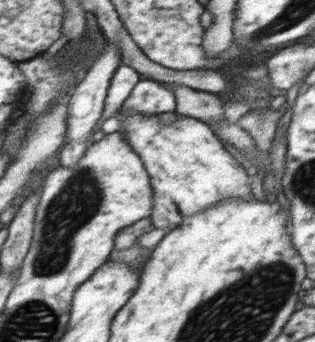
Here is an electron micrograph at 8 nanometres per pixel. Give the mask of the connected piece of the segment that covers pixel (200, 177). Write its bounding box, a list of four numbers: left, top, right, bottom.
[119,113,253,228]

